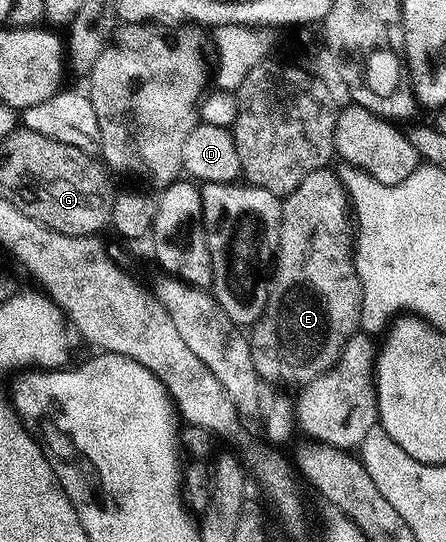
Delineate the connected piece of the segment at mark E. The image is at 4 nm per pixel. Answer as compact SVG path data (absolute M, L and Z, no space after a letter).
M324 169L306 177L280 205L280 247L270 272L264 312L251 325L247 337L254 370L265 385L314 382L336 365L346 342L360 327L362 286L356 273L354 240L350 235L348 195L335 171Z

